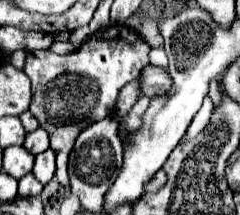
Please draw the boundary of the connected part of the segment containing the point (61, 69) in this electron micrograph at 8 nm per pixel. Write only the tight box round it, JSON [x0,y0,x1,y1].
[25,25,149,185]

